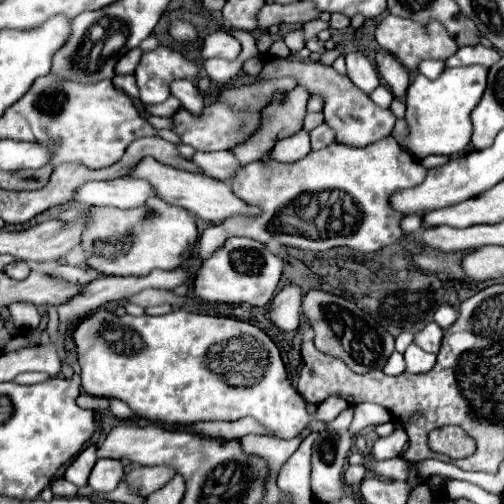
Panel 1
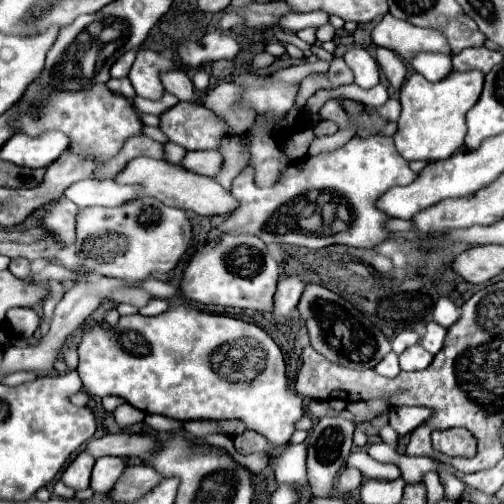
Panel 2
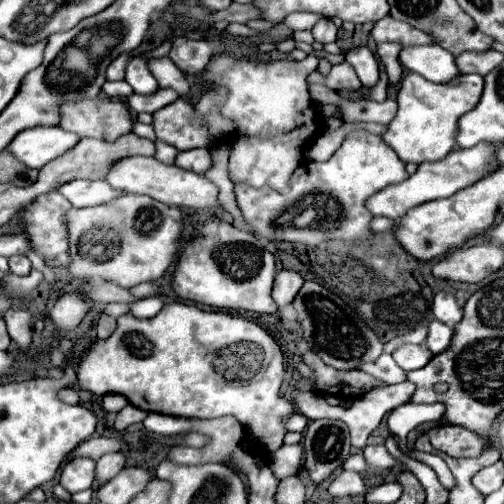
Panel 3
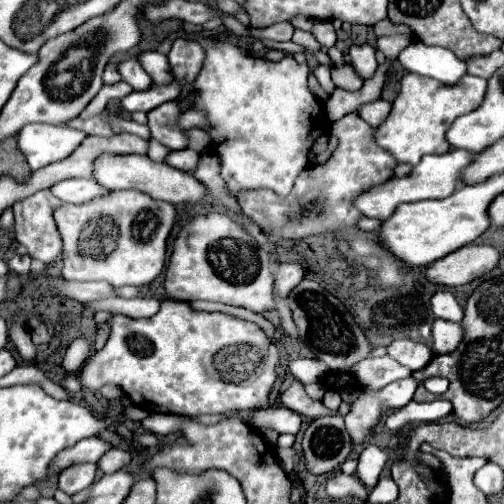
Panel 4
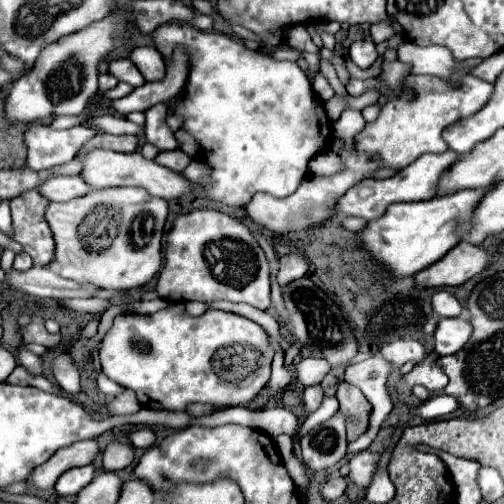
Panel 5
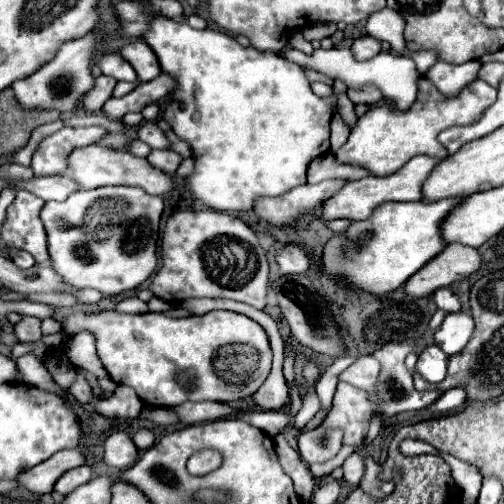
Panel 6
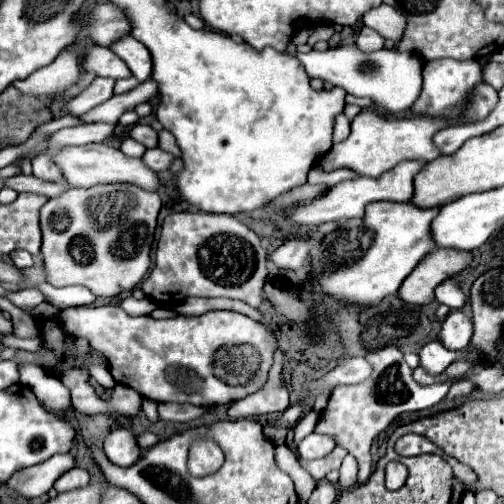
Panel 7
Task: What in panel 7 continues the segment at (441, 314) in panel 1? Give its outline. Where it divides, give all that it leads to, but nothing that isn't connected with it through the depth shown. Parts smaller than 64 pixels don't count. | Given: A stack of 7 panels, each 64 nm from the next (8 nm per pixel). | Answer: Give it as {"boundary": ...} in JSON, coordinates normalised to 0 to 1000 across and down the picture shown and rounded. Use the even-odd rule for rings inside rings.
{"boundary":[[[905,548],[885,552],[885,556],[865,571],[865,595],[869,595],[873,603],[893,607],[897,615],[909,615],[909,611],[917,611],[917,607],[925,603],[925,587],[921,587],[921,579],[917,579],[913,560],[905,556]]]}

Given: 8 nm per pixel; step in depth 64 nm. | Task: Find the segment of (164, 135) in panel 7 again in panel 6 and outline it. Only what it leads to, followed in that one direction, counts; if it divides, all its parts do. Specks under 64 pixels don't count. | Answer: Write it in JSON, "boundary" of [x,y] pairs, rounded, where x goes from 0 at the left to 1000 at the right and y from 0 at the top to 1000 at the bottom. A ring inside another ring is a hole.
{"boundary":[[[329,260],[329,270],[337,280],[337,296],[357,306],[363,313],[377,313],[381,310],[377,290],[365,278],[353,274],[343,260]]]}

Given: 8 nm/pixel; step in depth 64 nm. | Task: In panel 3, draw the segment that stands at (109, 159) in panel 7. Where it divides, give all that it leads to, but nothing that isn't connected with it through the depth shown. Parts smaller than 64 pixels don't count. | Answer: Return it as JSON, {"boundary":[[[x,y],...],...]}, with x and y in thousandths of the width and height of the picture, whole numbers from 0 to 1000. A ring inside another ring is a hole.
{"boundary":[[[258,310],[258,313],[230,317],[230,325],[218,329],[206,357],[230,377],[290,385],[333,409],[373,409],[373,413],[389,413],[389,417],[401,417],[413,409],[433,409],[433,397],[429,397],[433,373],[421,361],[413,361],[401,345],[361,337],[353,329],[333,329],[333,325],[321,325],[321,321],[313,321],[306,313],[290,313],[290,310]]]}

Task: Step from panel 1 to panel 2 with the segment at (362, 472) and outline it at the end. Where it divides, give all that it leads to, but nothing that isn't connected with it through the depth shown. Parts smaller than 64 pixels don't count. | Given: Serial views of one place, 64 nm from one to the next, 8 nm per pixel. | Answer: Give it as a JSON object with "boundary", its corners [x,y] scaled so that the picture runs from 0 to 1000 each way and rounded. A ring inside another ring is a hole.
{"boundary":[[[687,929],[687,933],[675,940],[663,972],[675,976],[675,980],[687,980],[687,976],[710,972],[714,964],[718,964],[718,940],[714,940],[714,933],[706,933],[706,929]]]}

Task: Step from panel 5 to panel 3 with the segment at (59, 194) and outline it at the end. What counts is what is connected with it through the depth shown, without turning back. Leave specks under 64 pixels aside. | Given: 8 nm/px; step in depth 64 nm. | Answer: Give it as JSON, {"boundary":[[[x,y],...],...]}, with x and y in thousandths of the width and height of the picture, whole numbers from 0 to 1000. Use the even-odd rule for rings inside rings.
{"boundary":[[[143,357],[123,365],[115,381],[151,413],[210,405],[238,389],[238,377],[218,373],[206,357]]]}

